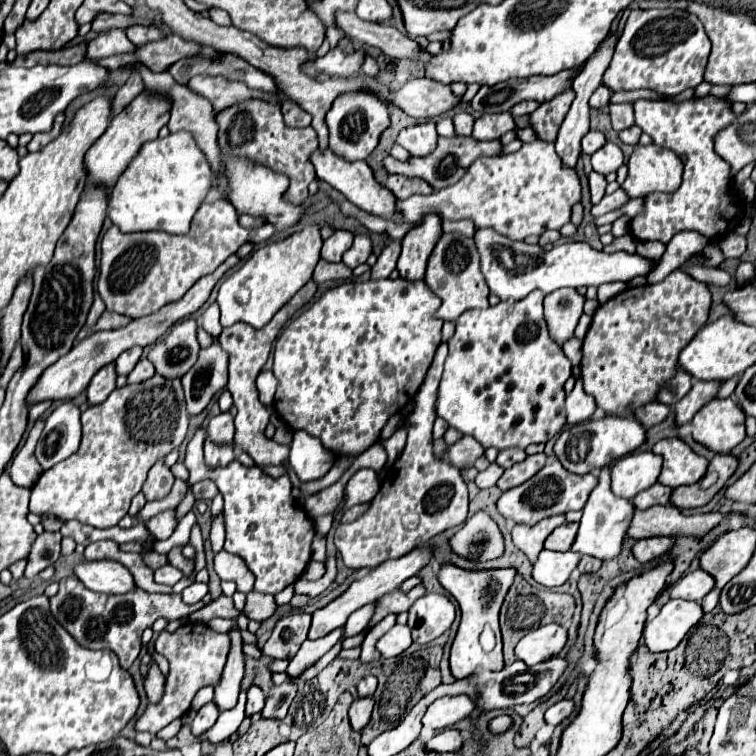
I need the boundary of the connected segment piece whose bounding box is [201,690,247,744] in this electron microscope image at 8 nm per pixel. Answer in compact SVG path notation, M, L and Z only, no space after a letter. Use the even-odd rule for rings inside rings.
M246 690L240 692L238 702L234 708L220 712L213 727L202 736L201 740L216 744L228 739L238 730L245 718L246 693Z

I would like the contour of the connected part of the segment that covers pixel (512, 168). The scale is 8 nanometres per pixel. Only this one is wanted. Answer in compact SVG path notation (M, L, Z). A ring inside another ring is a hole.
M536 140L532 144L524 144L514 154L502 154L502 156L482 156L478 158L466 174L452 186L434 190L434 194L428 196L410 196L406 200L398 202L398 208L404 212L404 222L388 222L378 216L366 214L364 210L358 210L344 194L338 194L338 190L326 186L326 182L316 180L318 188L324 190L332 202L336 202L344 216L356 218L360 224L364 224L370 232L376 234L388 234L392 240L402 240L406 230L410 230L414 224L422 220L428 212L440 212L444 220L472 220L476 228L494 228L496 232L514 238L524 240L526 236L540 236L546 230L560 230L566 222L570 222L572 206L580 204L582 200L582 186L576 168L564 166L562 158L558 158L552 142Z

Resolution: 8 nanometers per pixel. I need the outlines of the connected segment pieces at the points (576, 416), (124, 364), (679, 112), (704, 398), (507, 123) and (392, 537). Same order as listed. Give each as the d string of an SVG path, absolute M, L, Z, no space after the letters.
M576 380L574 390L566 398L566 422L570 426L580 424L580 422L588 420L594 414L594 410L596 410L594 398L590 394L586 394L582 388L582 382Z
M134 346L134 348L130 348L130 350L126 350L122 356L118 356L118 360L116 360L116 372L118 374L130 374L130 370L132 370L132 366L140 360L140 356L142 356L142 346Z
M704 96L704 98L690 98L684 102L670 102L670 100L662 100L662 102L652 102L652 100L636 100L634 102L634 118L636 124L652 136L654 144L670 148L672 152L676 152L682 162L684 162L684 180L682 186L674 193L650 193L646 196L646 206L642 210L642 214L638 214L636 218L632 218L630 222L630 232L632 236L636 236L636 240L660 240L660 242L670 242L670 238L680 232L680 230L696 230L700 234L704 234L706 238L722 238L724 234L728 234L730 224L734 222L736 214L738 214L738 222L742 218L742 206L740 206L740 198L730 192L730 166L724 158L720 158L714 150L714 136L724 130L728 126L730 120L736 118L736 114L732 112L732 102L726 98L718 98L718 96Z
M694 380L692 390L674 406L676 412L676 422L682 426L686 422L690 422L694 418L694 414L712 398L716 398L718 394L718 386L722 386L722 382L698 382Z
M500 112L500 114L484 114L476 118L472 136L476 140L496 140L508 130L514 128L514 118L510 112Z
M440 344L434 362L415 396L415 409L408 418L408 442L396 464L384 478L384 488L376 494L370 508L350 524L340 524L334 544L350 568L374 568L388 558L400 558L410 552L418 540L428 542L432 536L464 524L468 516L468 486L458 468L440 462L432 454L432 424L436 420L435 403L438 382L442 378L448 346Z

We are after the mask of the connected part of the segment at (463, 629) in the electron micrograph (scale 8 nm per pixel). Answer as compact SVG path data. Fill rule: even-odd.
M442 564L438 570L438 580L456 598L456 602L460 604L460 610L462 610L460 628L458 628L456 640L454 640L452 650L450 650L452 674L460 680L460 678L466 678L468 674L472 674L476 670L502 670L504 660L502 660L502 636L500 636L500 626L498 626L498 614L500 614L502 600L504 600L506 592L510 590L510 568L466 570L466 568L460 568L456 564ZM492 582L496 586L490 590ZM486 624L496 634L496 646L490 652L486 652L482 648L482 642L480 642L480 634L482 634Z

